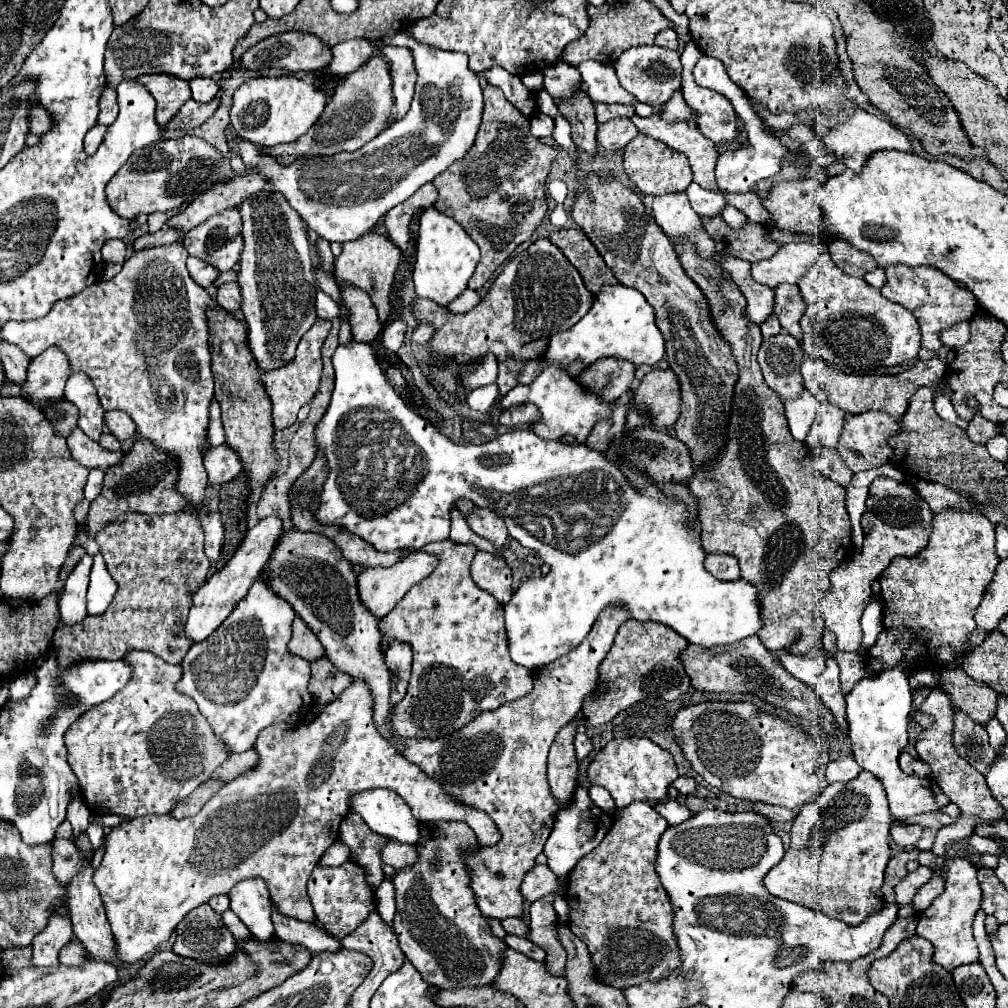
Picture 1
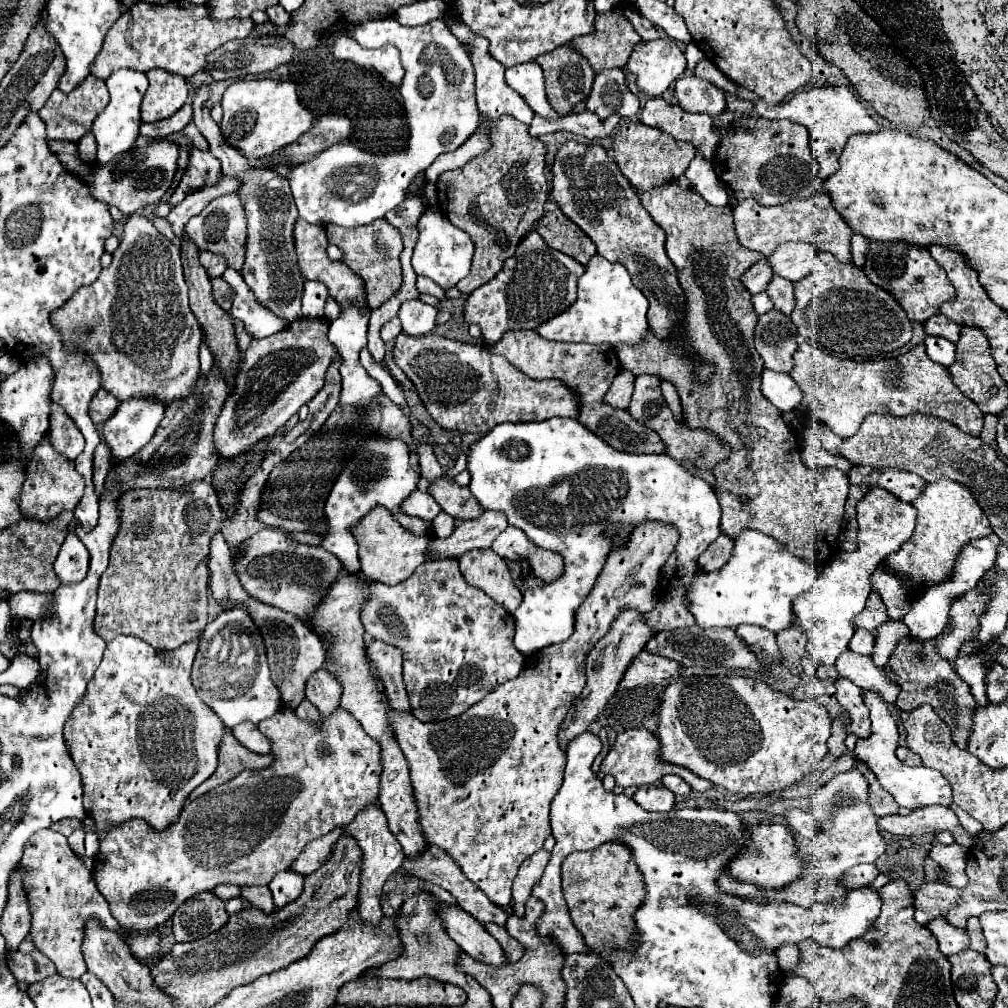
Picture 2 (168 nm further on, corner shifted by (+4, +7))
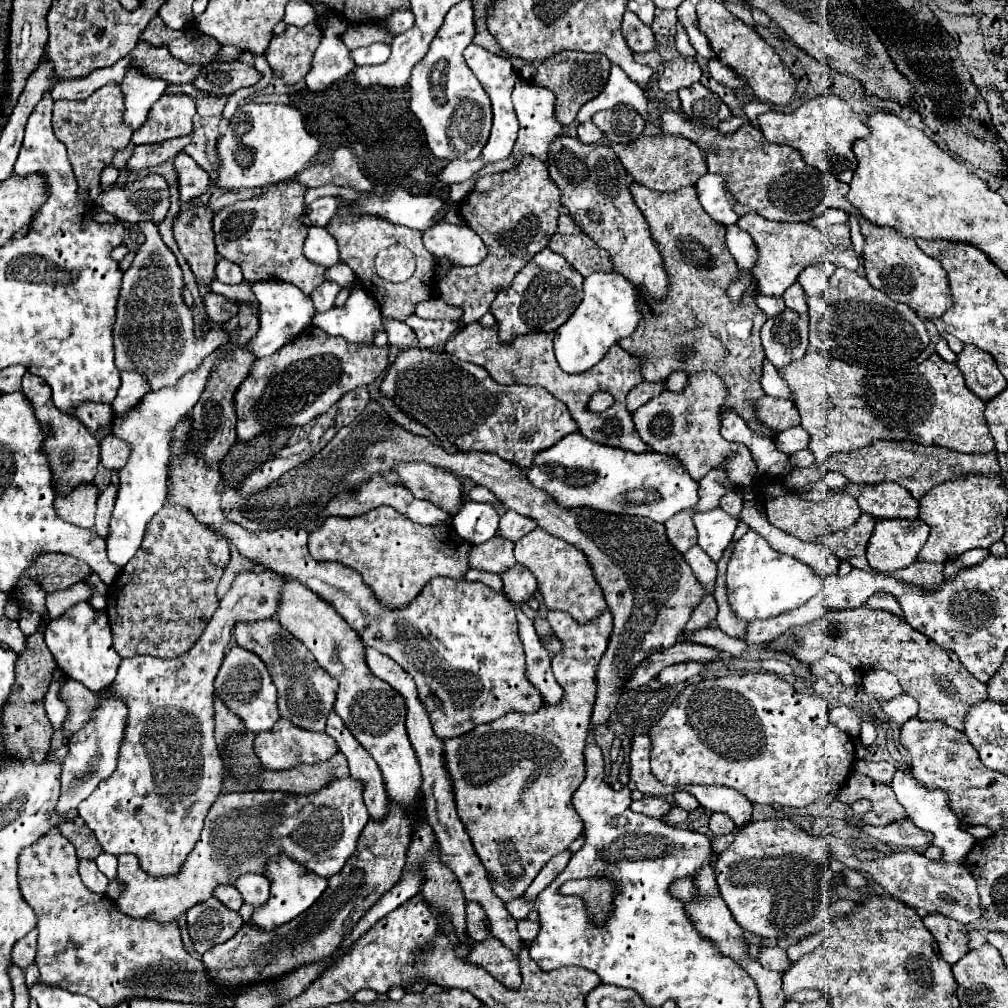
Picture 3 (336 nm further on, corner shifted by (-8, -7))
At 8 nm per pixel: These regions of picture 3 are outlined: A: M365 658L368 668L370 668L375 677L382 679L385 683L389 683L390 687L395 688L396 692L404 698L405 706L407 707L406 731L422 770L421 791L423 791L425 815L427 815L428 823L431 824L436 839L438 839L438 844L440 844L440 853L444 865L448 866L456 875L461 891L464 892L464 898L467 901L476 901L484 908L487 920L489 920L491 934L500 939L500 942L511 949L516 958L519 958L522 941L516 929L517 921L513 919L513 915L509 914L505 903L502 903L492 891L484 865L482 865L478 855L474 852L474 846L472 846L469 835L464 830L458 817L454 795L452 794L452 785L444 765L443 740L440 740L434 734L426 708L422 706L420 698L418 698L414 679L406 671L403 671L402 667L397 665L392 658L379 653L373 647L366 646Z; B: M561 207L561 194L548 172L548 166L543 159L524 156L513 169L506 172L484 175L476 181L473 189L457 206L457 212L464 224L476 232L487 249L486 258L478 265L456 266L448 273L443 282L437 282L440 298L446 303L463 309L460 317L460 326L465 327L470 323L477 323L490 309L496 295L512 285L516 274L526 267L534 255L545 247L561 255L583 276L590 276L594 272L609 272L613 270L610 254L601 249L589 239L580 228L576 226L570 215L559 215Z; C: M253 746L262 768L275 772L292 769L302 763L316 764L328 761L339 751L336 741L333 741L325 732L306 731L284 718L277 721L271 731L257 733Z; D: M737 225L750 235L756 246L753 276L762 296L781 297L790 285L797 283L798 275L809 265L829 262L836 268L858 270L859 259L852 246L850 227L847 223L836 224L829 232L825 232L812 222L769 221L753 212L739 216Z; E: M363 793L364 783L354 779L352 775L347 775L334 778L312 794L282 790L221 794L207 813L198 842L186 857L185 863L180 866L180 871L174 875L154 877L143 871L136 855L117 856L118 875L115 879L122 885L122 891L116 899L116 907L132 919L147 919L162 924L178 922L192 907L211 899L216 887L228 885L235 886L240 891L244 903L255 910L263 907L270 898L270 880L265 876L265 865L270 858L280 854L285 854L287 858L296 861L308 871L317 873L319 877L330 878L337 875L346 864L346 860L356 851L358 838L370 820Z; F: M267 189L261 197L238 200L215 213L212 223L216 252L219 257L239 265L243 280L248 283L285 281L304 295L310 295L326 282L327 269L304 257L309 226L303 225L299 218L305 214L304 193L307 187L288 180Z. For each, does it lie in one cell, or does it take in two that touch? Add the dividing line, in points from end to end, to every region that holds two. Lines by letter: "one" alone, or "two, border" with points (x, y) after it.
A: one
B: two, border (559, 215), (557, 226), (549, 238), (547, 246)
C: one
D: one
E: two, border (264, 874), (251, 872), (242, 874), (235, 881), (235, 885)
F: one

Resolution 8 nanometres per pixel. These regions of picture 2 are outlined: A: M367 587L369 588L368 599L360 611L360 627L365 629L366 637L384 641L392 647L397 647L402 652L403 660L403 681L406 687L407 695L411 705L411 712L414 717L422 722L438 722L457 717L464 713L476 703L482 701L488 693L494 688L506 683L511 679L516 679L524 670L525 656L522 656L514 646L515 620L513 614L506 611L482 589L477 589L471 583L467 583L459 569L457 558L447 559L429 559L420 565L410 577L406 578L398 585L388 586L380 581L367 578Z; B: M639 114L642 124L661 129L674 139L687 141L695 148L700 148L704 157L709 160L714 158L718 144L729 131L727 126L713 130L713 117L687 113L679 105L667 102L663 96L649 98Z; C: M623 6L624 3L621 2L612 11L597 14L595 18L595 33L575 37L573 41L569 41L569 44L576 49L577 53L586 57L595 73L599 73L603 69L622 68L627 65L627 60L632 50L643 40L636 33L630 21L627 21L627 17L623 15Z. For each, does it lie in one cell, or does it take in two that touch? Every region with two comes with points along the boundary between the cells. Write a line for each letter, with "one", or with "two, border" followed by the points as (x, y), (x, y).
A: one
B: one
C: one

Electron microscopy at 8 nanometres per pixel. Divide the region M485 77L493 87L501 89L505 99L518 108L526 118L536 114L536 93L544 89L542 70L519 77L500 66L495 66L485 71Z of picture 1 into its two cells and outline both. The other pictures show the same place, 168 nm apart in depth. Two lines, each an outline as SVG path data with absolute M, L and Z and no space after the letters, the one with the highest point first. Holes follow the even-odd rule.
M500 66L485 71L486 81L498 87L504 93L506 100L509 100L514 107L518 108L526 118L531 118L537 112L536 93L528 91L525 84L521 83L521 77L511 74Z
M541 70L540 72L524 74L524 76L521 76L521 83L525 84L525 87L528 88L528 91L537 93L544 89L543 79L544 75L543 71Z

